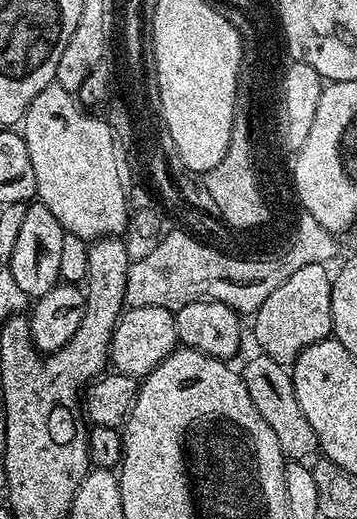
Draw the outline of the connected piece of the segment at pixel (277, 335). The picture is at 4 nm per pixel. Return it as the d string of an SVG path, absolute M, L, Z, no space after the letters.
M322 263L305 265L289 277L254 312L253 332L259 342L259 350L273 361L284 365L294 364L295 358L309 345L328 338L331 330L331 281L332 272Z

